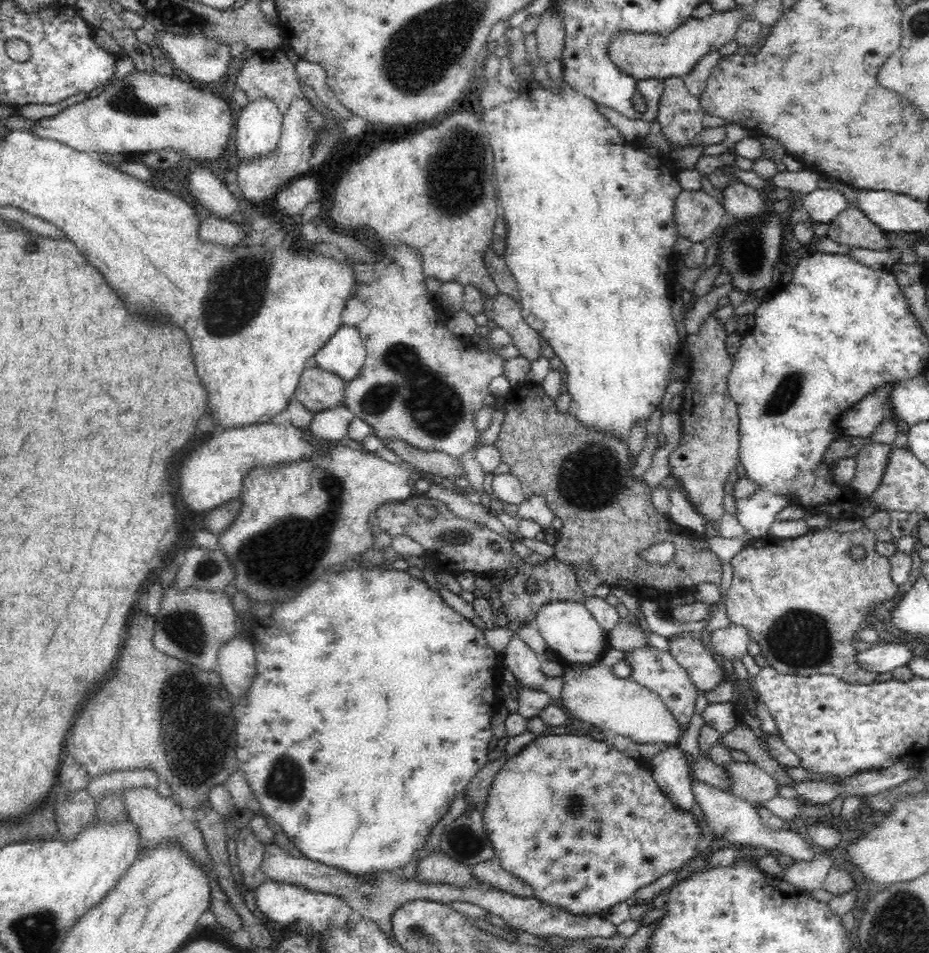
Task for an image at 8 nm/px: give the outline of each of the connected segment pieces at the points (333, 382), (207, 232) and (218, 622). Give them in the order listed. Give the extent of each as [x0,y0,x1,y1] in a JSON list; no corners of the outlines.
[[295,367,344,413],[198,215,244,247],[153,585,239,677]]

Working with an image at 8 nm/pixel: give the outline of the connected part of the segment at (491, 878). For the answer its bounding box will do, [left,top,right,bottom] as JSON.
[471,858,532,897]

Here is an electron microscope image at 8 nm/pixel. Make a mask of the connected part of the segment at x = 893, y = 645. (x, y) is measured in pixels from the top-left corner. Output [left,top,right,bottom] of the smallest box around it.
[856,639,912,674]

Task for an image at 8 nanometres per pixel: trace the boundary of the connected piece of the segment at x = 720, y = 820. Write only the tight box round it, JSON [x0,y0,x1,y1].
[689,775,818,862]

